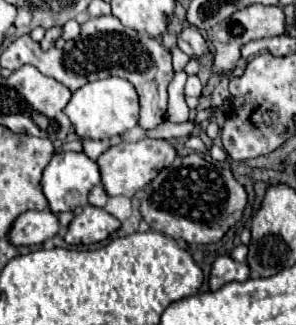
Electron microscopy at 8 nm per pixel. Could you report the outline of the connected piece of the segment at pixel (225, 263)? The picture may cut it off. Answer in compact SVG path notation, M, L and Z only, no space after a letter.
M221 255L215 259L211 273L209 273L209 289L217 291L225 283L231 281L245 281L249 279L249 267L247 263L237 263L229 255Z

